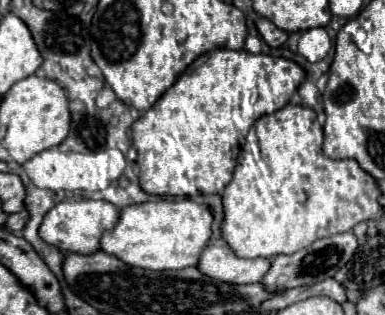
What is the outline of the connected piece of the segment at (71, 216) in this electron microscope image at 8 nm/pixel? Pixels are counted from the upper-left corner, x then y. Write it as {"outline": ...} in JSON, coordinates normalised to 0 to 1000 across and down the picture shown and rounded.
{"outline":[[[166,635],[156,648],[145,648],[114,692],[109,717],[104,717],[104,749],[156,787],[161,800],[197,800],[197,806],[249,806],[260,794],[255,768],[265,756],[265,743],[275,730],[286,730],[286,717],[306,711],[306,679],[312,660],[301,660],[296,648],[275,641],[275,635]]]}

